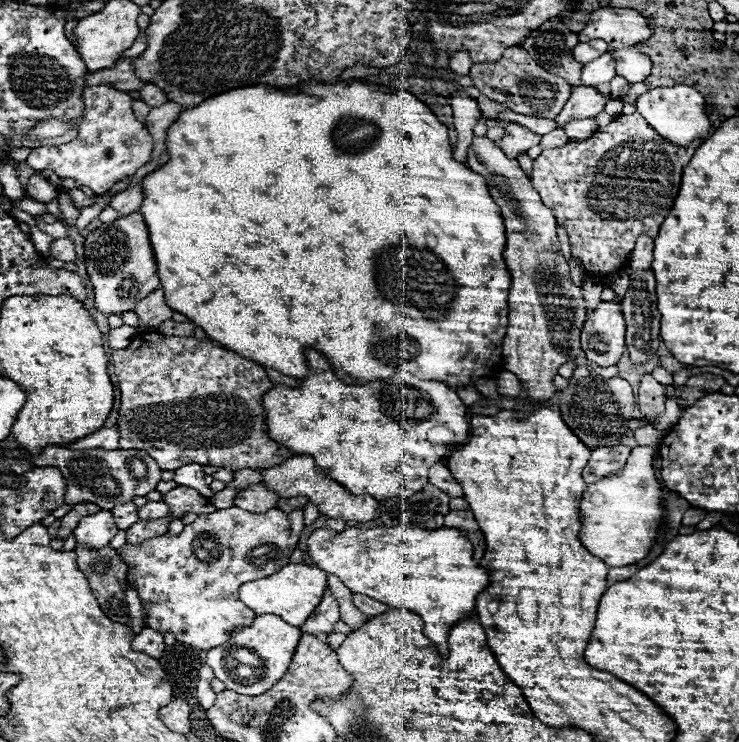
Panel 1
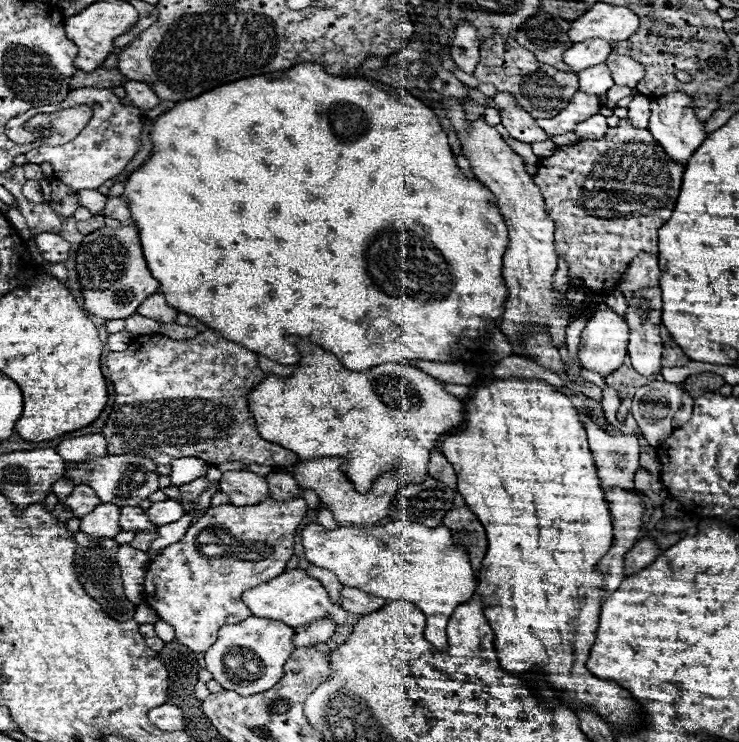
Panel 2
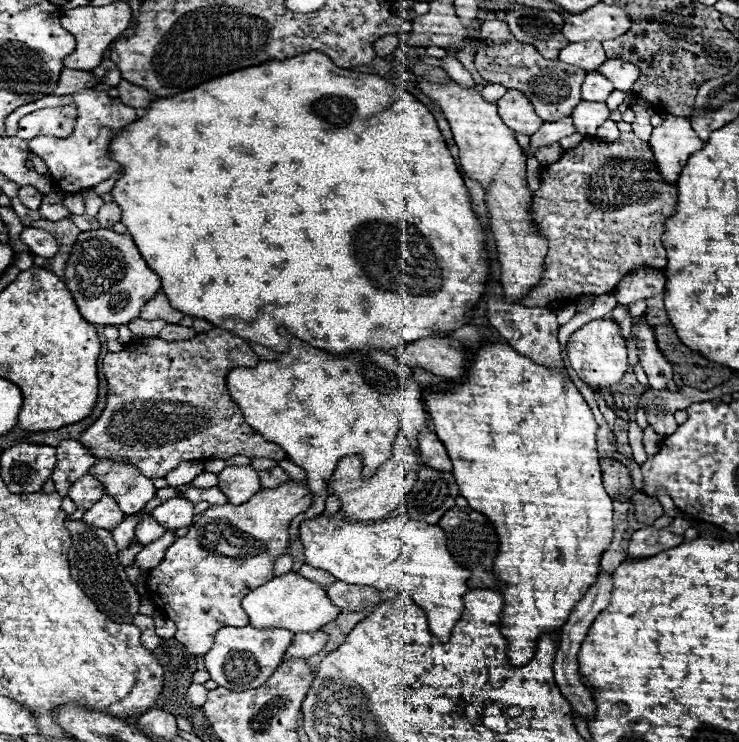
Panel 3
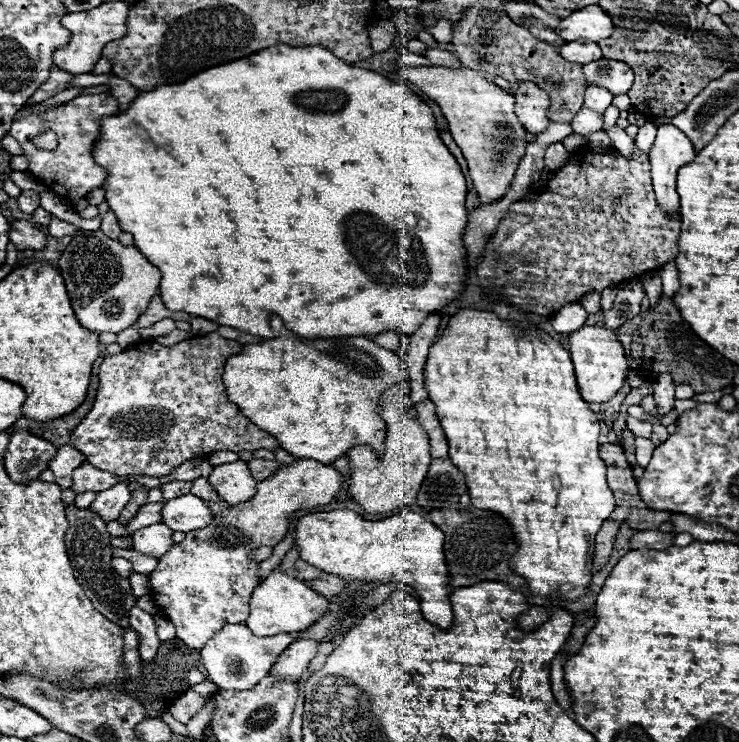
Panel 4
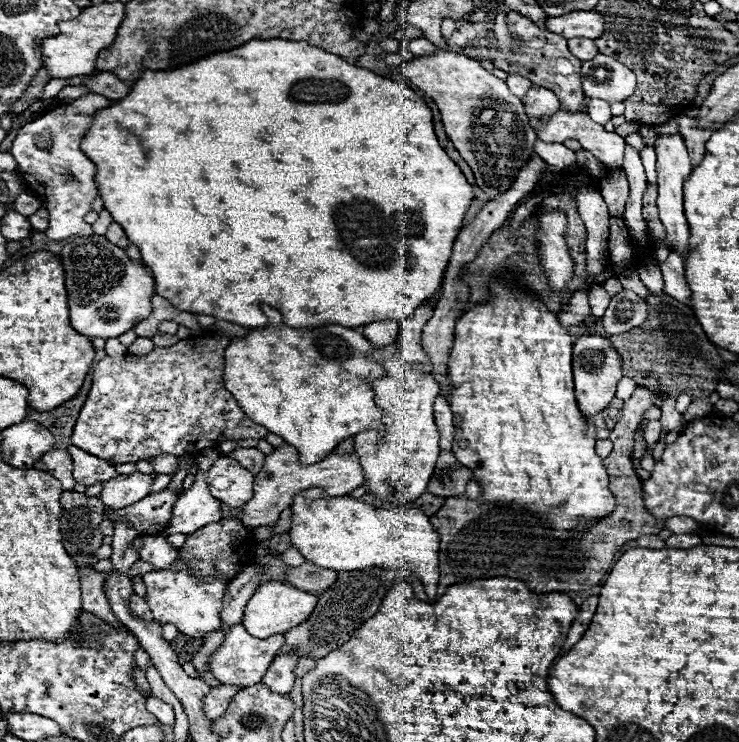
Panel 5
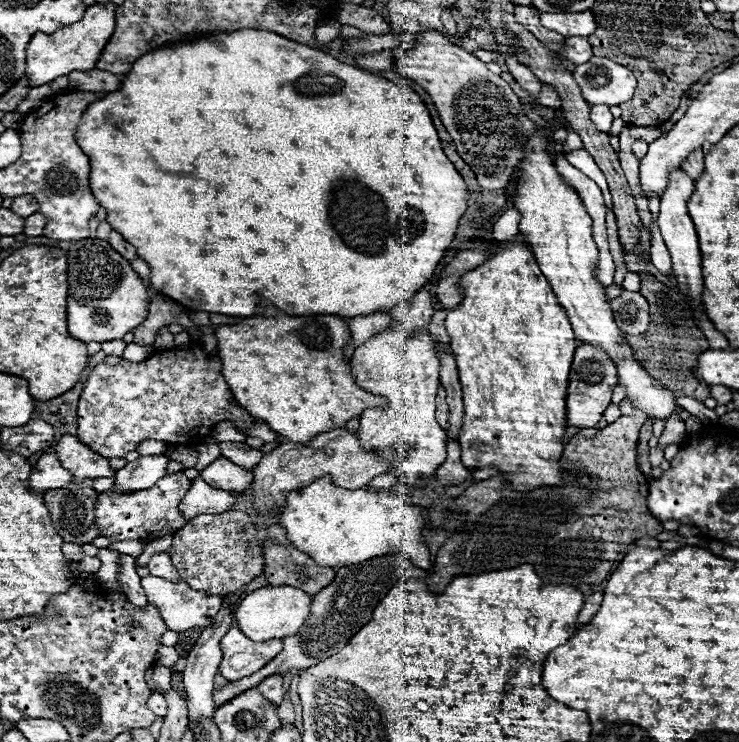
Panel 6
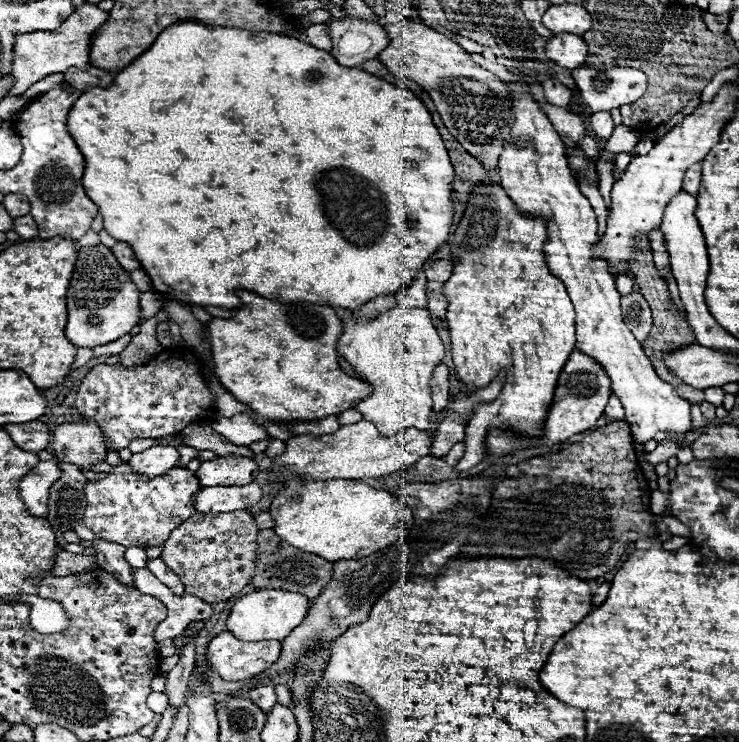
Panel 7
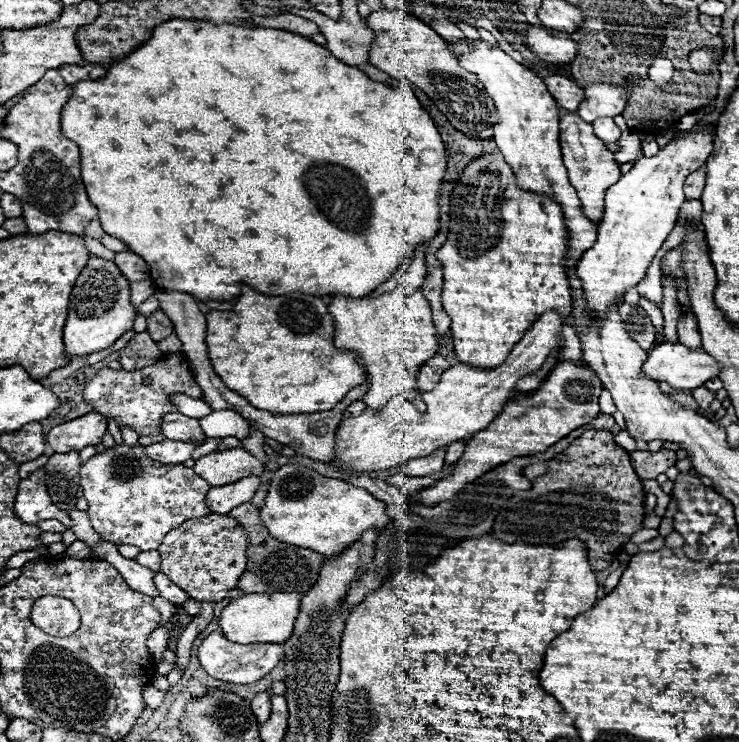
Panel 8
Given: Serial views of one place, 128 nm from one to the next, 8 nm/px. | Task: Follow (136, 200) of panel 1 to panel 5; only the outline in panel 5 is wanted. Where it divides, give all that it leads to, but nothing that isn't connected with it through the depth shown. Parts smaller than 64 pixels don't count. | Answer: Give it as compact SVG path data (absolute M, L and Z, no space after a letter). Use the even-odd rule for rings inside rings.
M112 222L112 224L108 226L106 238L108 238L112 244L118 244L120 248L126 248L126 246L128 246L128 238L126 238L124 230L120 228L120 224L116 224L116 222Z

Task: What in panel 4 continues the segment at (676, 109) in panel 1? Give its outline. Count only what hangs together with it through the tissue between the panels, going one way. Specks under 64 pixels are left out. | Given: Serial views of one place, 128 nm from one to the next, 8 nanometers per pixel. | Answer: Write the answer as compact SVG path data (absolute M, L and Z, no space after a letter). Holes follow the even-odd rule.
M664 124L658 128L658 136L650 148L650 166L652 166L652 184L658 198L658 204L670 214L678 212L678 192L676 192L676 172L696 158L696 150L690 138L674 128Z

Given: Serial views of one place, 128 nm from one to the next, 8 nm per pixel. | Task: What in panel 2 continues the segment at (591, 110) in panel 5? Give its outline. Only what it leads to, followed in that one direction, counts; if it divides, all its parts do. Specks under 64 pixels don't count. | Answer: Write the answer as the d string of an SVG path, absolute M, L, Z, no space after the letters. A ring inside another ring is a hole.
M598 64L598 68L586 68L586 72L578 72L578 80L580 90L594 96L602 96L614 86L614 80L606 64Z

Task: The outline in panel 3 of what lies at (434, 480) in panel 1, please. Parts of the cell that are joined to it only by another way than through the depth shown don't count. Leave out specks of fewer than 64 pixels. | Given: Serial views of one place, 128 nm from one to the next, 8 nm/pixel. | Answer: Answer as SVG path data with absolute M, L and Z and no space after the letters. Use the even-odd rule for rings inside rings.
M430 428L426 432L422 432L418 442L420 442L420 458L422 458L424 466L438 468L440 472L452 472L450 458L446 454L442 442L438 440L438 436Z

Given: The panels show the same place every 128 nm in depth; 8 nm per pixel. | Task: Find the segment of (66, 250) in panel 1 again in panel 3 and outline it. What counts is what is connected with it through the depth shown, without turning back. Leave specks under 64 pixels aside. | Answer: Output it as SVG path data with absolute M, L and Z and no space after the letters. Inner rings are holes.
M24 228L22 230L22 240L28 244L28 248L42 258L52 258L58 252L58 242L56 238L40 228Z

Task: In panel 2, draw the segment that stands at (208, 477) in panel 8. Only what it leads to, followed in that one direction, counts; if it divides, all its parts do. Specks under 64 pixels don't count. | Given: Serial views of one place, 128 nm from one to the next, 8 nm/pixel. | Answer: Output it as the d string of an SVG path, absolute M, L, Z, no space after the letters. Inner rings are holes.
M246 470L224 472L220 478L220 490L230 496L230 504L234 506L258 504L270 496L266 478Z

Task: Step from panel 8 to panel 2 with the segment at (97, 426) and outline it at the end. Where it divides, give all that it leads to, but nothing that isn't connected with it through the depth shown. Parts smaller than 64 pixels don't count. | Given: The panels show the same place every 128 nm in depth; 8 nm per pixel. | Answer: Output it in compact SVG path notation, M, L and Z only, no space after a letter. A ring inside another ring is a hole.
M82 484L82 486L74 488L74 492L68 496L68 500L64 504L72 512L74 518L82 518L82 516L86 516L86 512L92 512L100 504L100 498L96 496L96 492L90 486Z

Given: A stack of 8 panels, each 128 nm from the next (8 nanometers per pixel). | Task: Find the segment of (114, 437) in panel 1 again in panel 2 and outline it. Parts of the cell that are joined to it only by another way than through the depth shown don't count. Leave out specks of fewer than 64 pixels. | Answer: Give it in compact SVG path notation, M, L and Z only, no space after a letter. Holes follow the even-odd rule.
M86 434L86 436L78 436L78 438L70 438L60 442L58 446L58 454L64 458L64 462L68 466L72 466L74 462L80 460L90 460L96 456L106 456L108 450L108 440L102 434Z

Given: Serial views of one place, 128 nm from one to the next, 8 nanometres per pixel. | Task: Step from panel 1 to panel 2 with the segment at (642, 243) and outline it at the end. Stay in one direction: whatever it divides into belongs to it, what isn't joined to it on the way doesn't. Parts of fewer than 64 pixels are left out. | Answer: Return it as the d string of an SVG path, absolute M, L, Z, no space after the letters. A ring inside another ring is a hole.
M640 252L632 262L630 268L624 272L618 288L624 290L642 290L650 286L658 286L658 258L646 252Z

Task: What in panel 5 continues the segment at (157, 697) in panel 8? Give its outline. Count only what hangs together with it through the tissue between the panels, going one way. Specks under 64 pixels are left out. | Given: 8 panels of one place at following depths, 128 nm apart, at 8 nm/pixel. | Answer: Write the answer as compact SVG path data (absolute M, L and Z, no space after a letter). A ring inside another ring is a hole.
M150 696L148 702L146 702L146 708L158 718L160 724L168 724L168 726L174 724L174 710L172 710L170 704L166 704L166 702L162 702L162 700Z

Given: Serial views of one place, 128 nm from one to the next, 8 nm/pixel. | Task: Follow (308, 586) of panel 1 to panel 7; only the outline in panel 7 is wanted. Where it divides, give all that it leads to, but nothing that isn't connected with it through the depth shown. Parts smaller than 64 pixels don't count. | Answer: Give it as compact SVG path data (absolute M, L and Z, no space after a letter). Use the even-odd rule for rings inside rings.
M256 590L242 596L230 616L228 616L228 632L232 632L238 640L244 642L260 642L260 640L284 640L302 620L306 618L310 608L310 600L304 594L288 592L288 590Z

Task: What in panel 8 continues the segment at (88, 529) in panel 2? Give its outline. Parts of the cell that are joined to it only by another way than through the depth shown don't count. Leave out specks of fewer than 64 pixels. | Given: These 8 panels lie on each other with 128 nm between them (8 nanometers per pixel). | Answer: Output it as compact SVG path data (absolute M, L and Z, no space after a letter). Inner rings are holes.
M164 440L146 446L146 456L150 456L150 460L158 460L160 464L184 464L192 456L194 448L196 444L190 442Z

